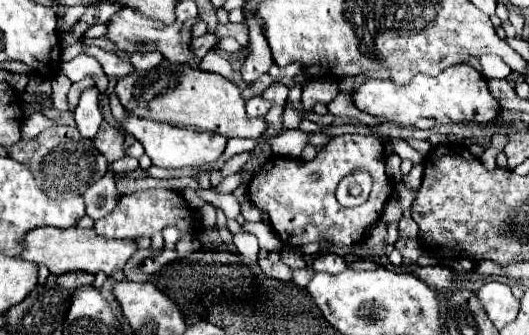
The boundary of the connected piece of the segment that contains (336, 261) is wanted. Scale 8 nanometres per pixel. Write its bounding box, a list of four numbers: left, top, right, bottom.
[313,254,347,274]

